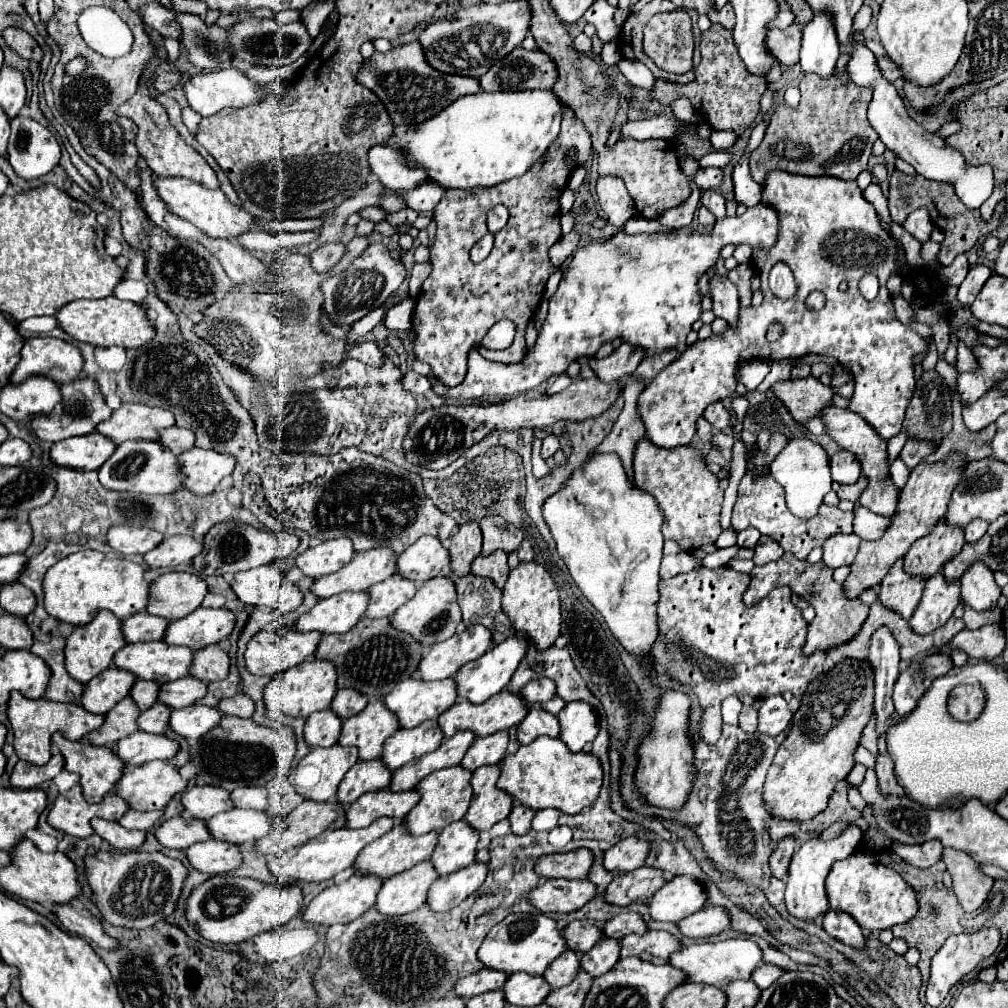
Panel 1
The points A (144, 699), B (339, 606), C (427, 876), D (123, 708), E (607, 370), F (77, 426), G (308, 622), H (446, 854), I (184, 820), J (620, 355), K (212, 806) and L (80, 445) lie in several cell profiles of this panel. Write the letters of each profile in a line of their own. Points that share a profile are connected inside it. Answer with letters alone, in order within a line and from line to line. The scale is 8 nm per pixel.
A
B G
C
D
E J
F
H
I
K
L

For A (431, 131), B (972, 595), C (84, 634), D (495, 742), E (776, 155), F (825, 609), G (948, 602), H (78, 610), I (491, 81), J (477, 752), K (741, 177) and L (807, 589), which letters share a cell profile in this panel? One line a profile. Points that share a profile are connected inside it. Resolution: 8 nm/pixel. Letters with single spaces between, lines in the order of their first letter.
A
B
C
D J
E
F L
G
H
I
K

